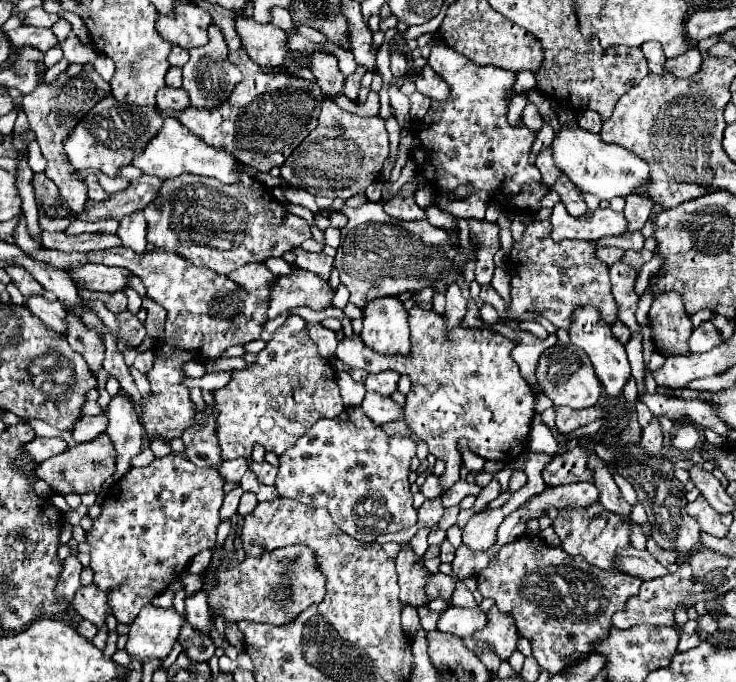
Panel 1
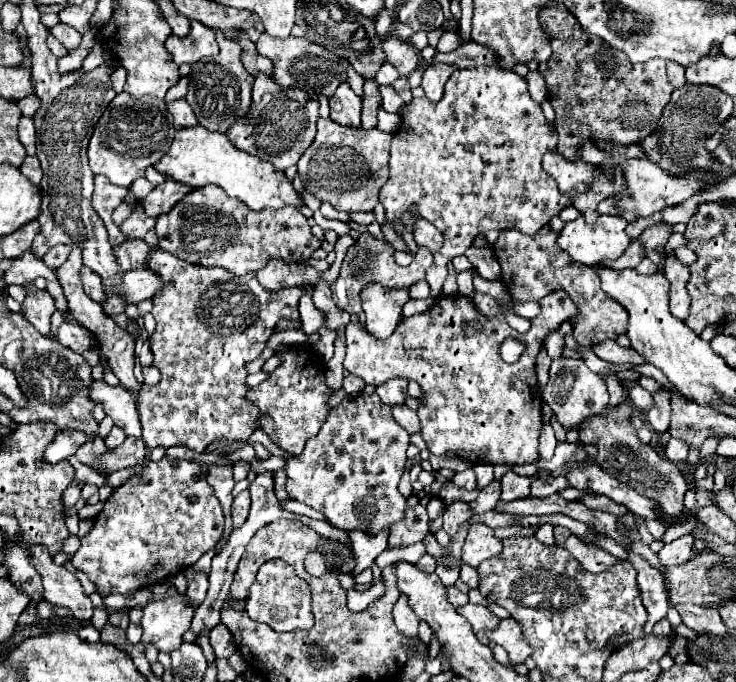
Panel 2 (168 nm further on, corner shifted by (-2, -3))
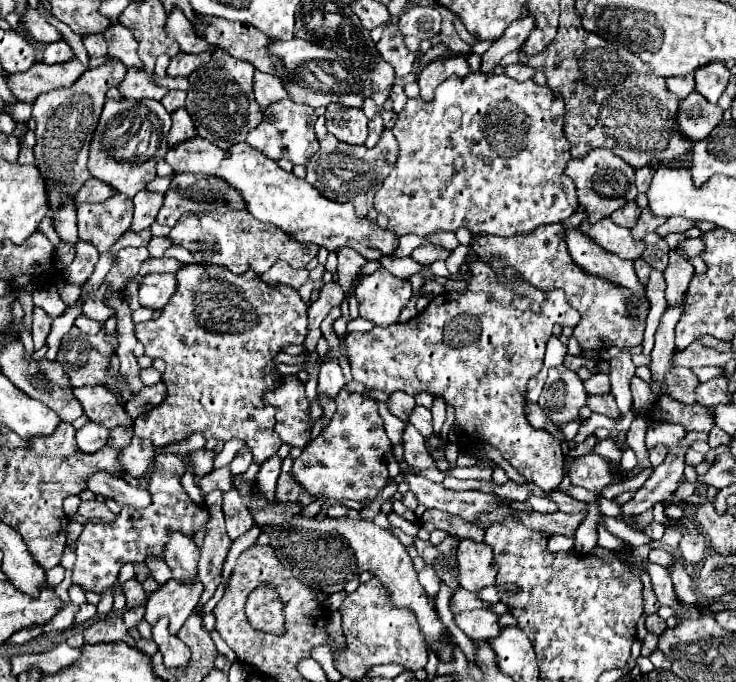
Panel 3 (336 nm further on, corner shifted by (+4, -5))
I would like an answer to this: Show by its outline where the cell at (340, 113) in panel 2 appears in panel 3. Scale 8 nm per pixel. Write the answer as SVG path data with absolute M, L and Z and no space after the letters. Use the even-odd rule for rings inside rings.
M331 103L327 107L325 119L327 119L329 133L333 133L343 143L351 143L351 145L365 143L369 119L365 117L365 113L361 109Z

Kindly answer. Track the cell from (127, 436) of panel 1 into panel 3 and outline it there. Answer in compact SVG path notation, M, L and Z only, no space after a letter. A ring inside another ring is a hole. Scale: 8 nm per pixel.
M85 385L73 389L75 399L83 405L85 415L99 425L105 425L107 429L113 429L117 425L131 427L131 419L125 413L125 407L119 403L117 395L111 393L103 385Z

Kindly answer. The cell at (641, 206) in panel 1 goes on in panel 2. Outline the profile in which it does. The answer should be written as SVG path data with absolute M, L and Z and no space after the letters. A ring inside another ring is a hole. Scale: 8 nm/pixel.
M657 213L657 215L651 215L651 217L637 217L635 221L631 221L631 223L627 225L627 235L629 235L631 239L637 239L647 227L655 225L657 221L659 221L659 213Z

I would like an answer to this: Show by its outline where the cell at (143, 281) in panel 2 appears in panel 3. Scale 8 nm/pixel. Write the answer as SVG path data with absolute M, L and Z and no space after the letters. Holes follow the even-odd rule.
M145 275L141 287L139 287L139 303L149 309L163 309L173 293L177 291L177 279L175 275Z

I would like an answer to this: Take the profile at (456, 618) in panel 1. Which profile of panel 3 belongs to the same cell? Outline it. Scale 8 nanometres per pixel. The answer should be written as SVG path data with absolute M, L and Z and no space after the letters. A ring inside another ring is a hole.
M473 609L463 611L455 615L455 623L461 631L465 631L473 639L491 639L501 633L499 627L499 615L495 615L491 609Z

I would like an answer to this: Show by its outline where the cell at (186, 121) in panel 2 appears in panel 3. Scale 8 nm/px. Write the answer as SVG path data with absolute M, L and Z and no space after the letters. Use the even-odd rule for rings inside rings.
M177 109L171 115L171 119L173 119L173 125L171 125L171 131L167 135L169 147L173 147L173 145L177 145L181 141L189 141L189 139L193 139L197 135L195 125L193 125L193 121L191 121L191 117L189 117L189 113L185 109Z

